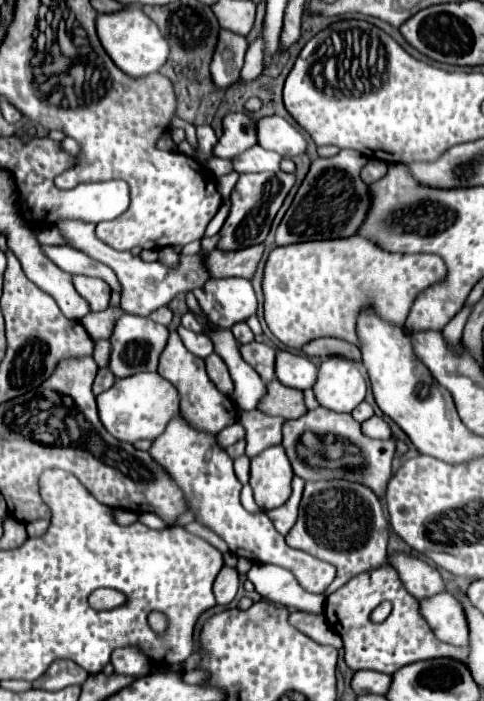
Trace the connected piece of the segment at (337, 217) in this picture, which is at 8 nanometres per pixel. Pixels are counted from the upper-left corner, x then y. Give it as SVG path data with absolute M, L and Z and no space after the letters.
M343 149L329 159L323 157L315 159L275 231L275 243L291 245L299 241L353 237L365 223L373 201L369 185L359 175L363 165L365 165L365 155L353 149Z

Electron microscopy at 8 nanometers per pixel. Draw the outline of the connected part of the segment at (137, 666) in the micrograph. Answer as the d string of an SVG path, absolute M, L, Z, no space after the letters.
M133 647L113 651L111 663L117 675L129 675L129 677L139 679L149 673L149 661L145 659L145 655L141 655L141 651L133 651Z

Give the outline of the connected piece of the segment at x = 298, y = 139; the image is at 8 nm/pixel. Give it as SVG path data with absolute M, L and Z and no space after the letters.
M263 117L257 123L257 143L265 149L277 151L281 157L295 157L307 151L303 133L283 117Z

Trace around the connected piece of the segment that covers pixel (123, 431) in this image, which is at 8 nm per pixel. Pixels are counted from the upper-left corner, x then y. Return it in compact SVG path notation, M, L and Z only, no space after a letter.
M137 373L125 379L117 379L115 385L97 395L99 419L103 427L117 439L135 443L137 439L155 439L165 429L165 423L179 413L179 393L159 373Z

